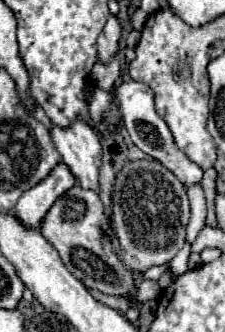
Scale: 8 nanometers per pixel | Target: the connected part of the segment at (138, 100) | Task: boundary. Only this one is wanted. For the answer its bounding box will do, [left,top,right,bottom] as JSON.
[113,80,203,184]

